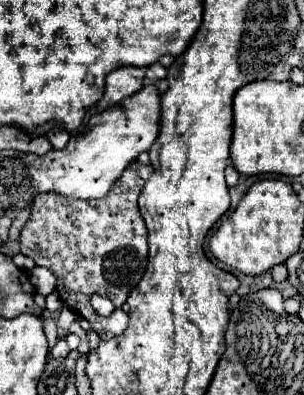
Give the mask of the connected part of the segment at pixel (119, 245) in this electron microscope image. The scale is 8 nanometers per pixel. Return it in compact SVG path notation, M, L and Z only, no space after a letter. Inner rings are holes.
M138 161L130 163L122 177L118 179L118 183L114 183L114 187L110 189L110 193L102 199L70 199L58 193L42 193L42 197L34 197L34 205L32 205L32 215L30 221L26 223L26 227L20 233L20 247L22 247L22 255L32 257L36 265L50 269L58 283L56 283L56 291L60 295L60 299L78 315L86 317L92 323L92 329L100 335L100 339L110 339L116 335L122 335L126 325L128 325L128 313L122 309L128 293L138 285L138 281L142 279L142 273L146 269L148 263L148 231L144 225L144 219L138 211L138 195L144 189L146 181L152 175L152 167L150 165L142 165ZM92 293L100 293L104 297L108 297L114 303L114 313L110 317L100 317L92 305L90 305L90 295Z

